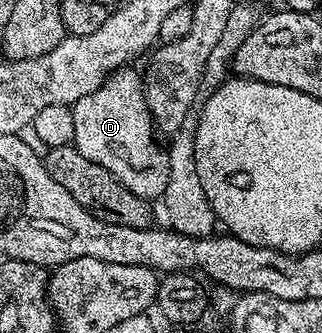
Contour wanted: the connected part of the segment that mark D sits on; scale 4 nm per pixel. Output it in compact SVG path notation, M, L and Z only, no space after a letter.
M118 70L105 83L91 94L79 98L71 105L73 117L75 118L75 138L73 144L91 162L103 166L103 170L110 172L116 180L131 194L139 194L144 200L153 202L161 198L165 192L168 182L169 158L166 149L157 145L157 140L153 137L155 125L153 115L149 112L149 107L145 101L145 89L140 75L137 76L130 70Z

